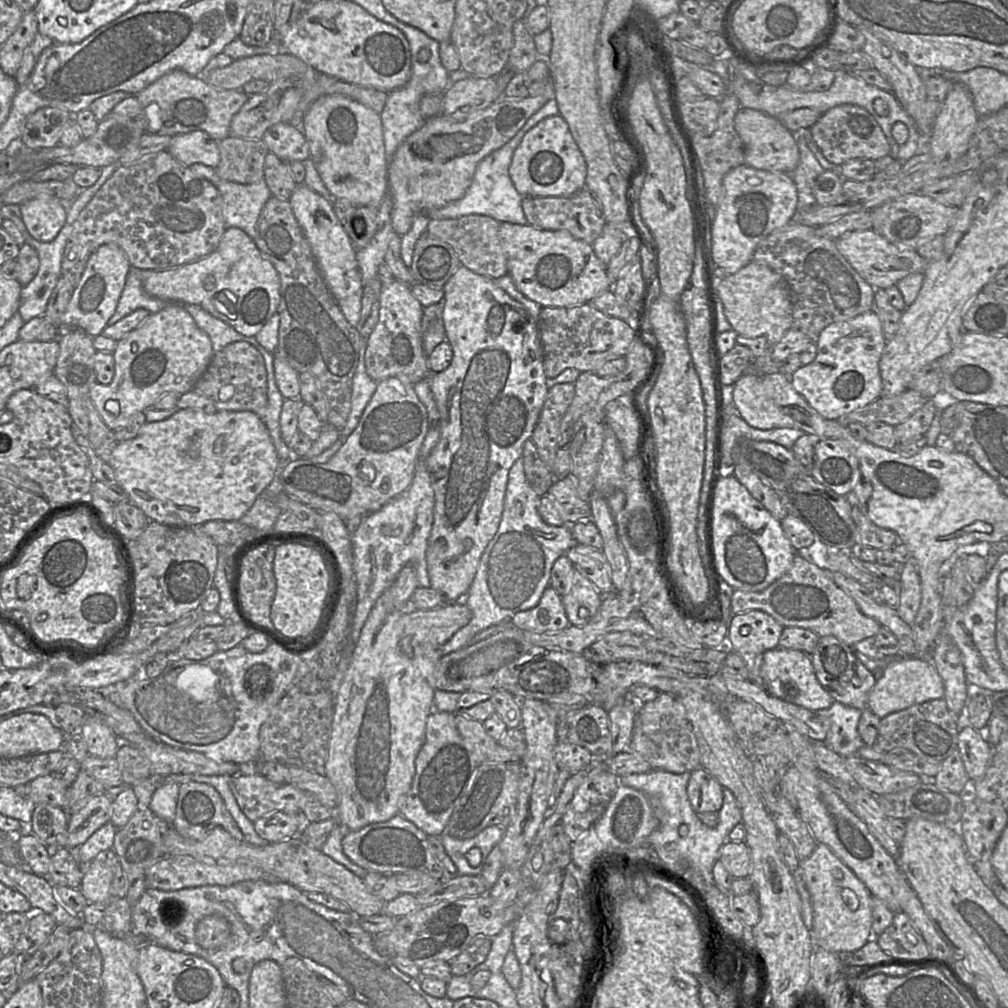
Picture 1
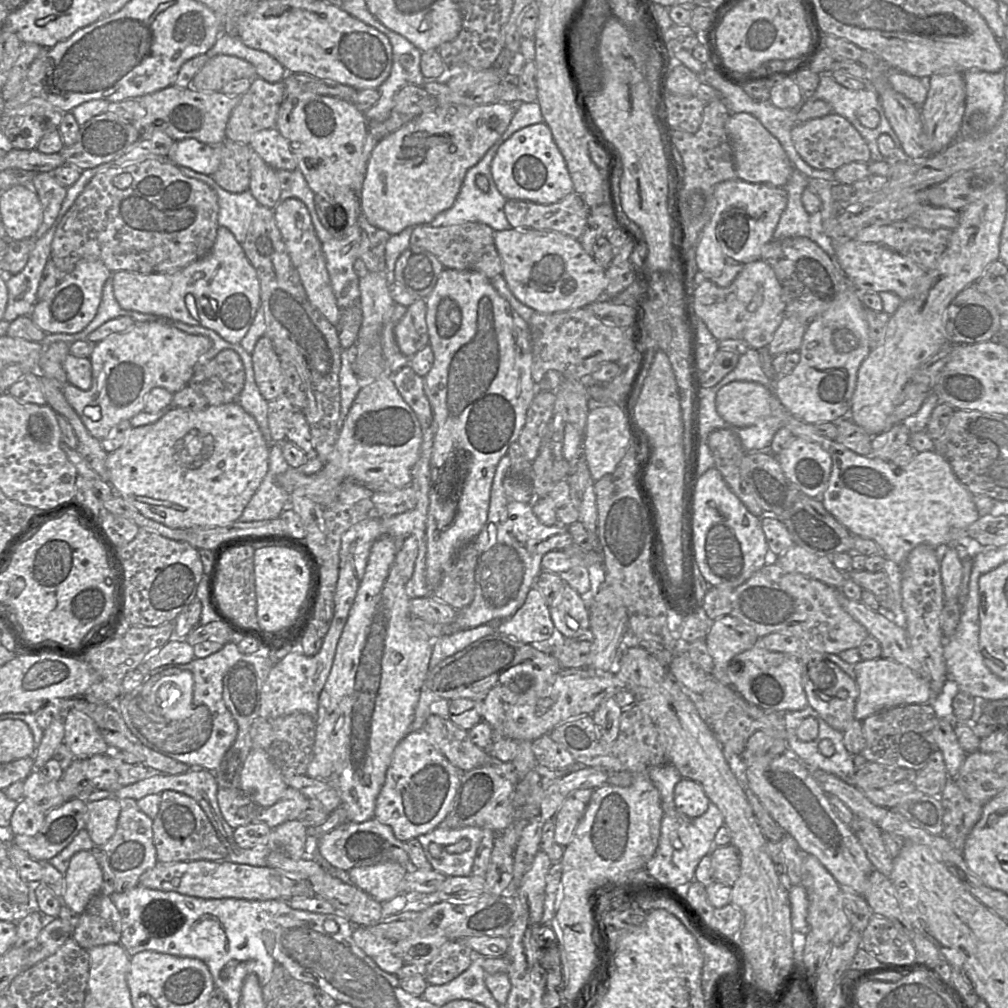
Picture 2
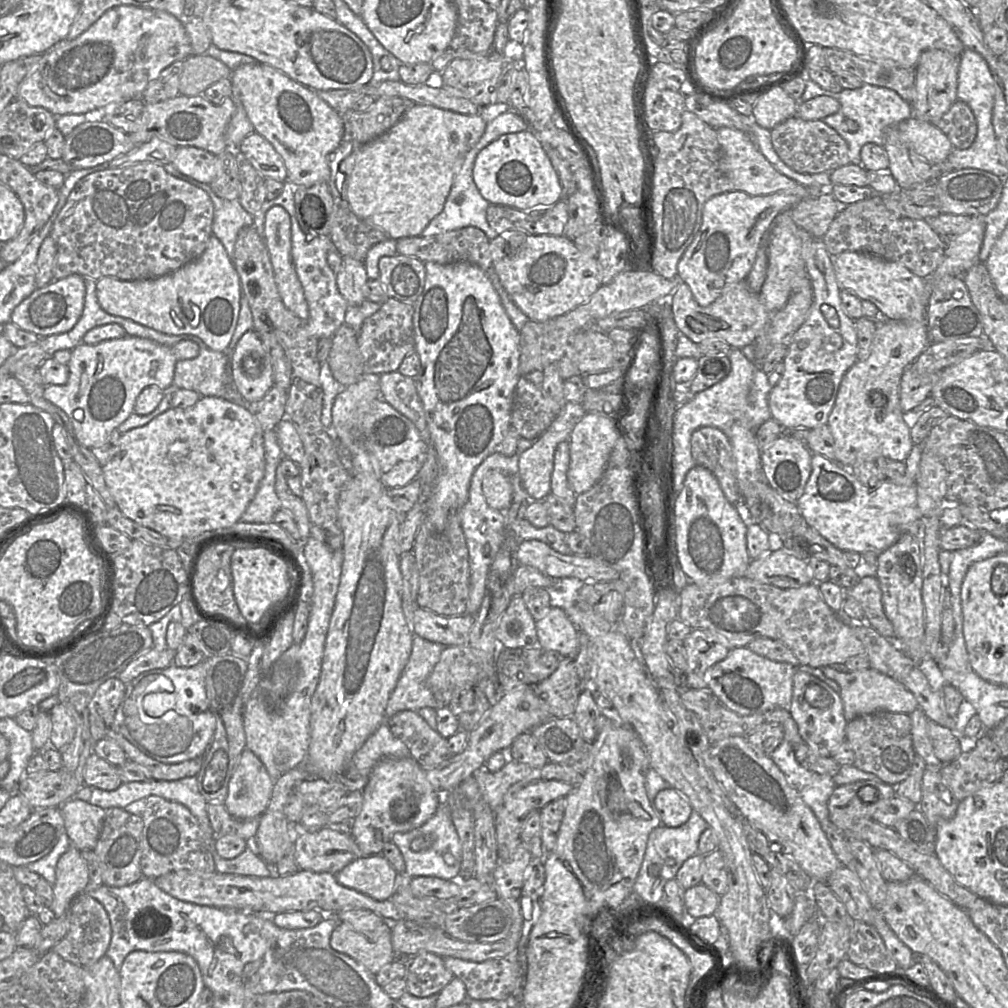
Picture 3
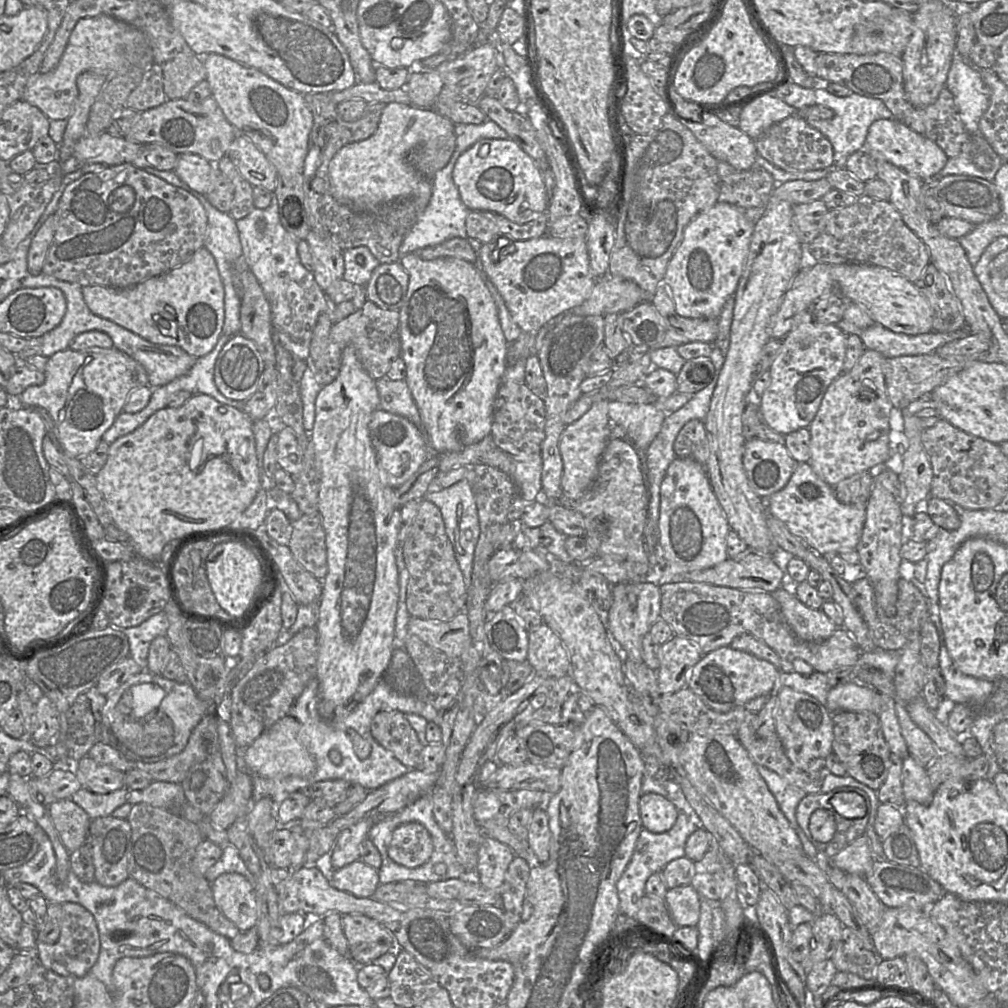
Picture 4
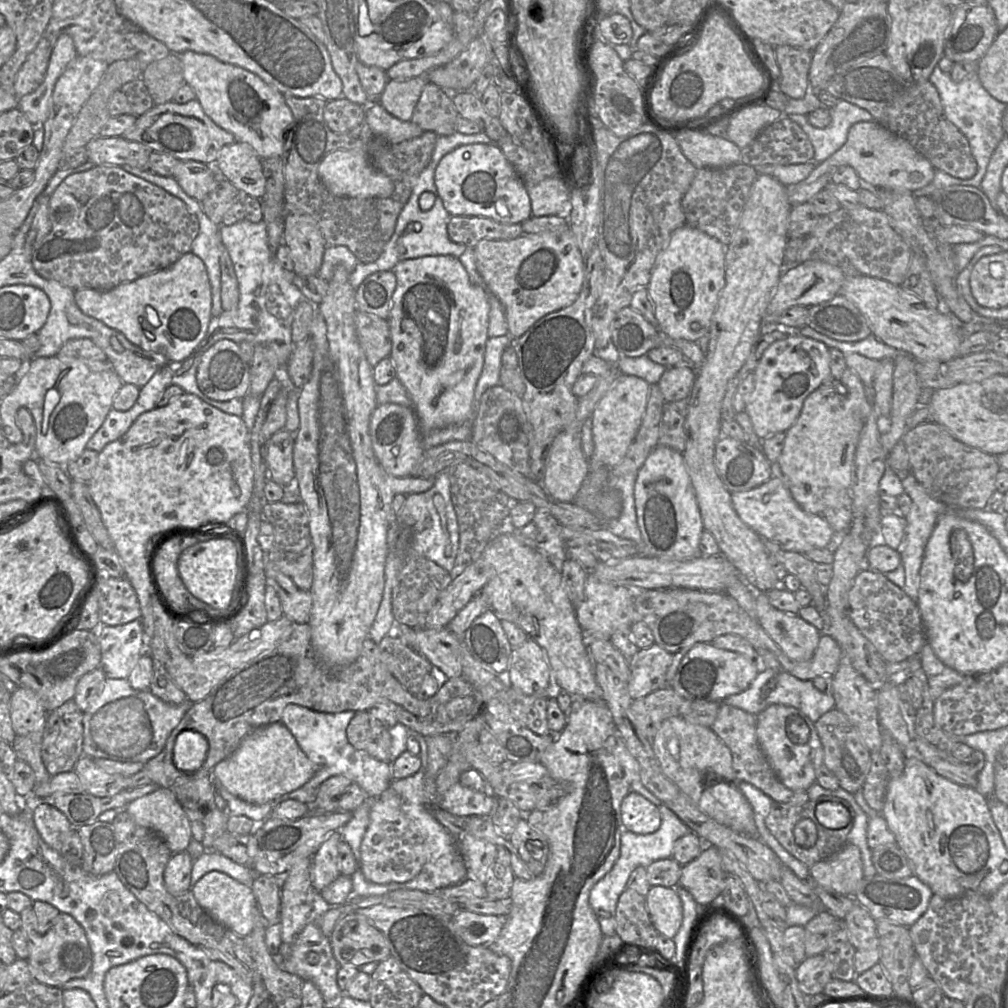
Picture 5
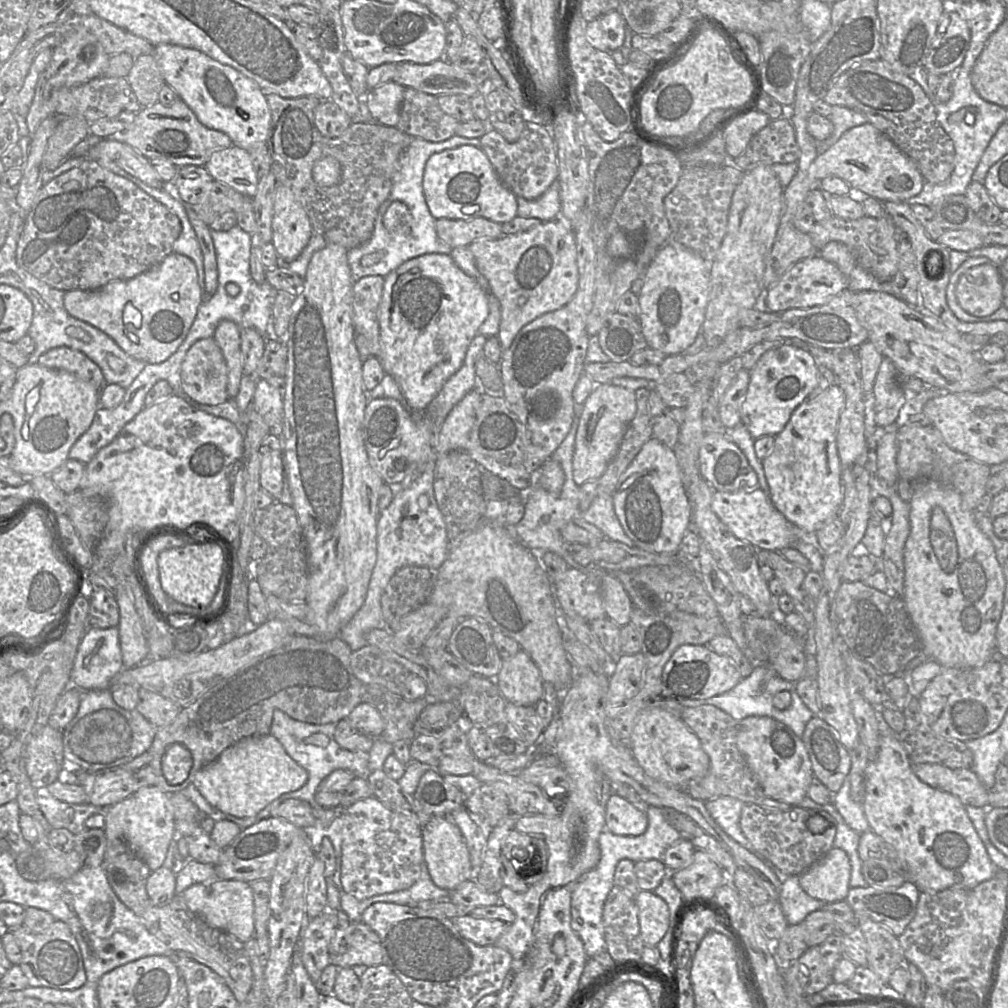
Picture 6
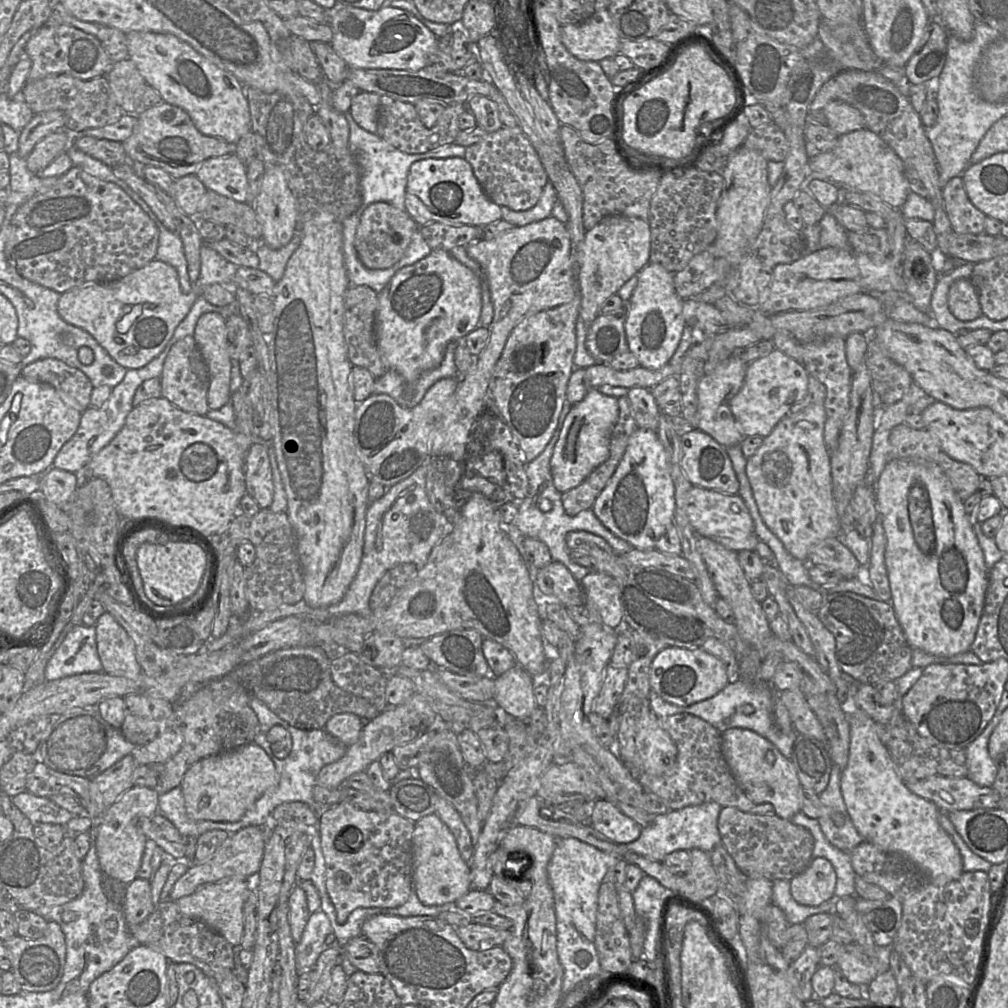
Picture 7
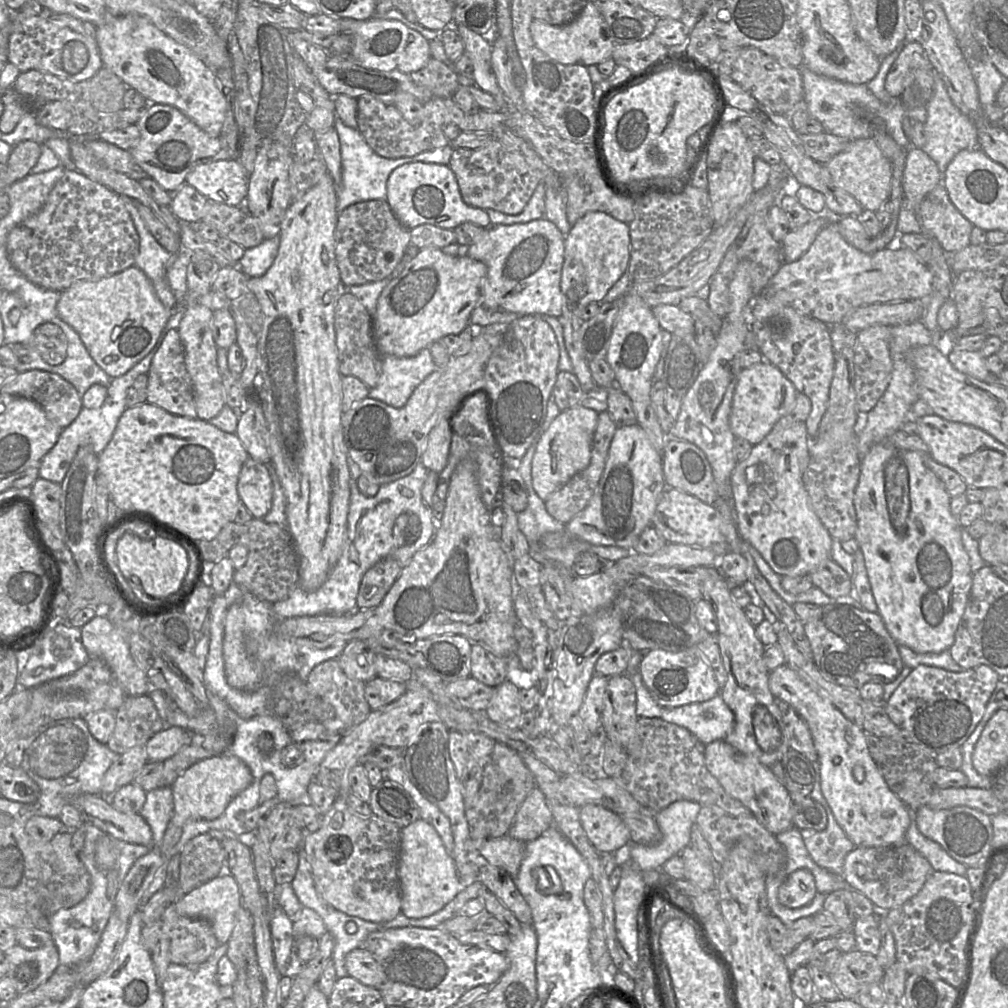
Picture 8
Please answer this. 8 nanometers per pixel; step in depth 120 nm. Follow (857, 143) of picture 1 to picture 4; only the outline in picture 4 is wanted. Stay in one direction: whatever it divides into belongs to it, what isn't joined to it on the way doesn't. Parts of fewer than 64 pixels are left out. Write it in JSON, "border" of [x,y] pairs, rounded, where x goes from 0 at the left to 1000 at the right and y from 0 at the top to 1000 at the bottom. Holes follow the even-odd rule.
{"border":[[[791,110],[790,113],[763,126],[749,138],[749,146],[752,155],[782,171],[828,167],[826,166],[826,146],[823,140],[798,118],[792,116]]]}

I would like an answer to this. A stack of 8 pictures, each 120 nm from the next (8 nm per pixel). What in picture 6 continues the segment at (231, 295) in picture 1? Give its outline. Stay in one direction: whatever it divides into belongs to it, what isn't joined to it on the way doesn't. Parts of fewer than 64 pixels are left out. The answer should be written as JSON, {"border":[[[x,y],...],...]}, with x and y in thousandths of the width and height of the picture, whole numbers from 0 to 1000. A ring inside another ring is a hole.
{"border":[[[172,250],[157,263],[130,277],[115,278],[94,288],[65,289],[63,300],[70,313],[102,328],[128,353],[155,361],[166,357],[182,340],[201,298],[193,261],[186,254]]]}

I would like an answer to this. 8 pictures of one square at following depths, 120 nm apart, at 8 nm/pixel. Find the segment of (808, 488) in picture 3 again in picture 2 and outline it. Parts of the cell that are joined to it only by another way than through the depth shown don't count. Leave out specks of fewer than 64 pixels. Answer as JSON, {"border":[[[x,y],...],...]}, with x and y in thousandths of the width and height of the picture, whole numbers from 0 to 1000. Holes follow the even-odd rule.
{"border":[[[828,436],[824,437],[828,438],[828,441],[823,442],[825,465],[821,483],[816,490],[814,497],[819,506],[822,507],[835,521],[837,521],[845,531],[851,531],[867,536],[873,543],[873,549],[879,552],[880,555],[895,561],[902,548],[913,540],[922,541],[927,545],[934,541],[946,540],[951,534],[958,533],[960,523],[973,513],[967,499],[967,493],[950,476],[941,458],[930,448],[918,447],[909,449],[902,460],[892,463],[886,460],[885,457],[877,457],[872,454],[852,451],[838,443],[836,440],[830,438]]]}

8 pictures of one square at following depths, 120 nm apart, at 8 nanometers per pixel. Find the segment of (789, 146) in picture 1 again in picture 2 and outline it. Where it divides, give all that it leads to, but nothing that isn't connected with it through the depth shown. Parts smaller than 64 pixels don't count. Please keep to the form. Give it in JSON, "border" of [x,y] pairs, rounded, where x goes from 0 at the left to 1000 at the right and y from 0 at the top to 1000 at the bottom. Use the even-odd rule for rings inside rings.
{"border":[[[735,111],[724,113],[719,122],[729,159],[730,176],[744,182],[777,186],[787,173],[787,165],[774,141],[747,114]]]}

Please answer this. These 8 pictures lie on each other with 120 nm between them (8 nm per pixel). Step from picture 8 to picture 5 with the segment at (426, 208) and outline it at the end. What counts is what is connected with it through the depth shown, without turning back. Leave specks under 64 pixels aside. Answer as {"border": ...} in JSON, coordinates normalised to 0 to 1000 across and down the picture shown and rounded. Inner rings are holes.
{"border":[[[491,142],[458,144],[443,152],[432,168],[431,181],[447,214],[480,214],[501,222],[517,222],[528,214],[519,179]]]}

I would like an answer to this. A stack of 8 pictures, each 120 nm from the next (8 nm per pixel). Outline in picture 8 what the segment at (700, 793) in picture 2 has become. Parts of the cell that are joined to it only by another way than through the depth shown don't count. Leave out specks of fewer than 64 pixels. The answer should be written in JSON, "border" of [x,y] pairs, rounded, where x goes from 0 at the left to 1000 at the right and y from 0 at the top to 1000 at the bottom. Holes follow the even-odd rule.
{"border":[[[592,798],[574,802],[575,815],[581,829],[594,845],[610,846],[625,837],[625,824],[617,812]]]}

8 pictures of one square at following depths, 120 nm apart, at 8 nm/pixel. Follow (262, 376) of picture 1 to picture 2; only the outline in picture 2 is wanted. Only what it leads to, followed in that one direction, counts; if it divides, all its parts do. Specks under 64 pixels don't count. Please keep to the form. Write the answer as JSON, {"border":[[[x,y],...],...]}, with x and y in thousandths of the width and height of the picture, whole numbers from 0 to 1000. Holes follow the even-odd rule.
{"border":[[[229,346],[217,349],[203,362],[196,363],[187,380],[209,403],[233,400],[242,381],[242,362]]]}

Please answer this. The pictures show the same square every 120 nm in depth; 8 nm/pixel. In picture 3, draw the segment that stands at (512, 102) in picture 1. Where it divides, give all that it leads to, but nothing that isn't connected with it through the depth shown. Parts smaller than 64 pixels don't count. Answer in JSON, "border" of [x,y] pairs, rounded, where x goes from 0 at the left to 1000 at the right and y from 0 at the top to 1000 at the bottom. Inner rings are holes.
{"border":[[[411,103],[390,126],[366,142],[353,147],[336,163],[334,172],[342,175],[344,199],[347,207],[357,218],[367,225],[378,228],[385,236],[394,238],[403,235],[417,234],[426,220],[438,210],[447,188],[449,178],[457,169],[462,153],[478,136],[482,123],[483,121],[476,114],[461,114],[427,104]]]}

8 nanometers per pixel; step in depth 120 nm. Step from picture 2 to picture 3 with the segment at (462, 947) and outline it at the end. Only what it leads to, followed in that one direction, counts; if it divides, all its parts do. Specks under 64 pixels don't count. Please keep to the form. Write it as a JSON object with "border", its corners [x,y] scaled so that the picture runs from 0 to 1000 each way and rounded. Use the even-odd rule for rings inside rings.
{"border":[[[416,944],[408,947],[403,958],[401,971],[403,973],[403,984],[413,989],[426,989],[434,987],[449,970],[449,965],[440,956],[440,949],[428,944]]]}

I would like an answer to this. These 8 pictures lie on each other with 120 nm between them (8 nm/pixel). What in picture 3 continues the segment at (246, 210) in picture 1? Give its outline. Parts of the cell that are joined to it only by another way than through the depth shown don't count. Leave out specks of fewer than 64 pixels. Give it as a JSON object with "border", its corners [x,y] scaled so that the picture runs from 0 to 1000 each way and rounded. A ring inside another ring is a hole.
{"border":[[[172,163],[162,165],[169,174],[199,187],[208,194],[212,204],[210,233],[218,238],[226,253],[230,256],[235,235],[241,226],[251,223],[251,213],[239,204],[236,197],[222,198],[212,192],[208,183],[196,181],[181,173]]]}

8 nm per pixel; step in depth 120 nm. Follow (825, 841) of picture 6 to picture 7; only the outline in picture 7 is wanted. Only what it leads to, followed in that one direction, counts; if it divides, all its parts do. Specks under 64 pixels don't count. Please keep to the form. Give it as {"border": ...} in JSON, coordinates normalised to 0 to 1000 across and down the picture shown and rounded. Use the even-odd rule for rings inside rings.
{"border":[[[717,801],[712,813],[715,838],[726,849],[732,861],[742,870],[757,870],[762,874],[785,873],[795,866],[808,852],[808,830],[806,826],[784,813],[769,808],[746,808],[728,801]]]}

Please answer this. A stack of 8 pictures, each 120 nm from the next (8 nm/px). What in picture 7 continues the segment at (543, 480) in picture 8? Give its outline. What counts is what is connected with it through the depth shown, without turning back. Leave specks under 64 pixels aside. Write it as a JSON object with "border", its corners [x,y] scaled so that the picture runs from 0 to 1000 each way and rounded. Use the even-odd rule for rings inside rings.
{"border":[[[588,385],[580,395],[568,402],[562,412],[547,452],[547,470],[551,484],[558,490],[574,482],[585,469],[605,452],[607,427],[614,415],[614,399],[610,394]]]}

